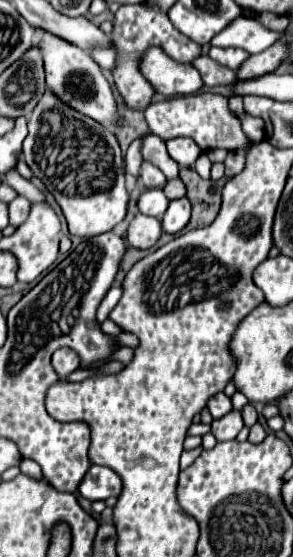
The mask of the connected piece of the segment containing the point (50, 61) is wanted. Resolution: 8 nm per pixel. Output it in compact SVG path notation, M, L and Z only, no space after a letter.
M39 29L37 33L39 33L37 47L43 55L47 87L51 87L51 91L55 91L55 95L59 95L59 99L63 99L69 107L99 121L105 127L111 127L111 123L117 121L117 103L113 97L113 87L103 77L99 65L91 59L87 51L81 51L75 43L69 43L45 29Z

